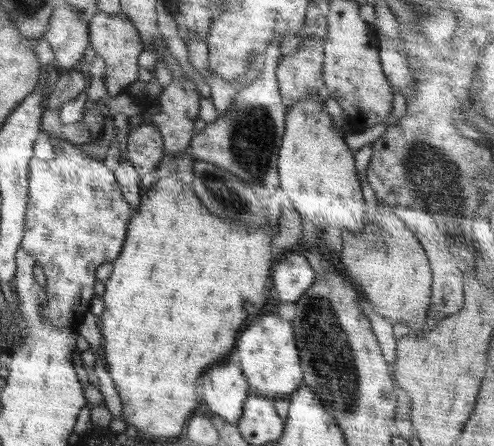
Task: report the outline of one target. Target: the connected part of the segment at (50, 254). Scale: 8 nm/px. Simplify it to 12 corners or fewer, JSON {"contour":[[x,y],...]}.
{"contour":[[65,140],[28,164],[20,247],[42,319],[73,331],[133,214],[114,171]]}

